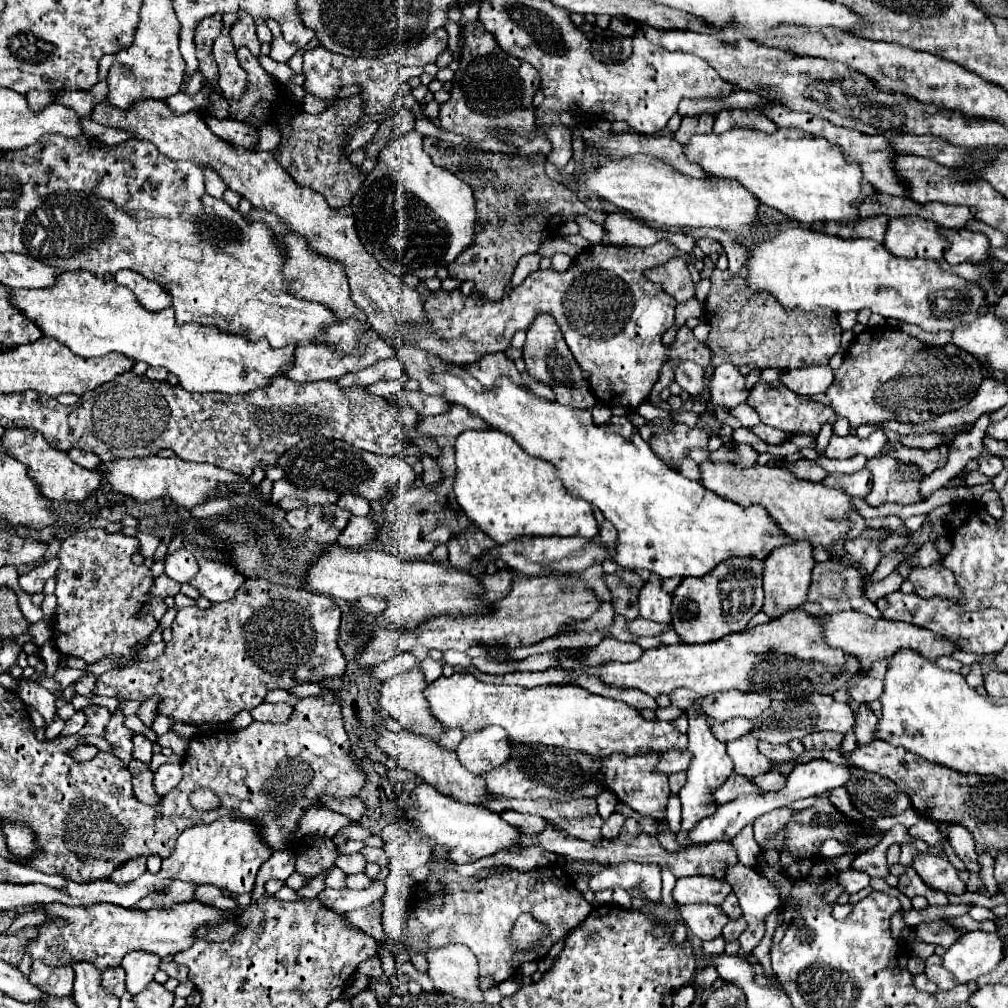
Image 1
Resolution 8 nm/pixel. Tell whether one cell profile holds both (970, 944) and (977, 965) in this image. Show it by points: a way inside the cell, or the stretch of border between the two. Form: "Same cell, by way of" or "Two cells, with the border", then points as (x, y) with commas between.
Same cell, by way of (967, 955)

